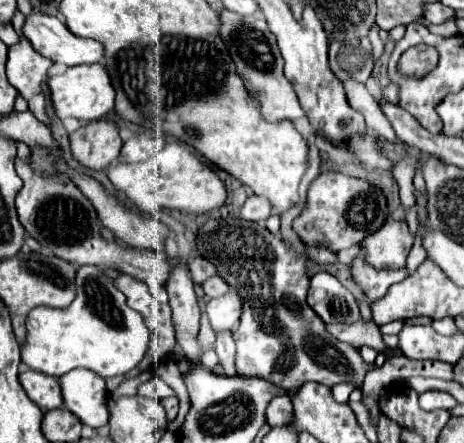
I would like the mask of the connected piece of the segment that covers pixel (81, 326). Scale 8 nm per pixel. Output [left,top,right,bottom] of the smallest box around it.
[22,266,166,378]

